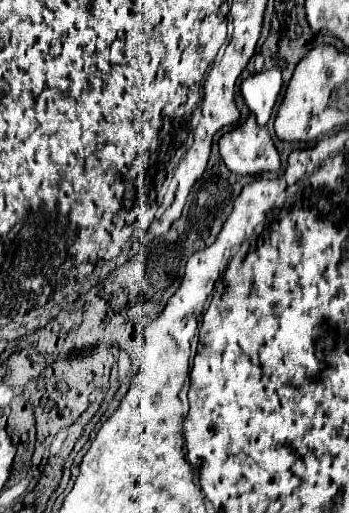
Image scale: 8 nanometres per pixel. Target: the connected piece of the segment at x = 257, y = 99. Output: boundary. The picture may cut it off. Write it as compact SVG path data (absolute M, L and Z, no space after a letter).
M278 68L260 72L260 74L252 74L248 76L242 86L240 86L240 94L242 100L248 108L248 112L256 118L258 126L266 126L272 108L278 100L282 88L282 74Z

